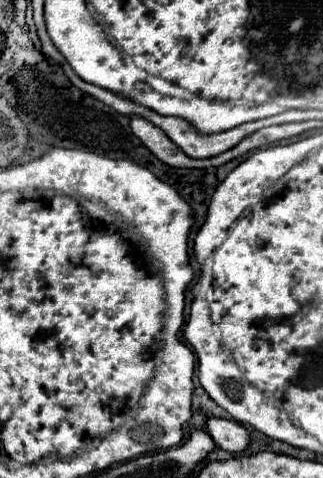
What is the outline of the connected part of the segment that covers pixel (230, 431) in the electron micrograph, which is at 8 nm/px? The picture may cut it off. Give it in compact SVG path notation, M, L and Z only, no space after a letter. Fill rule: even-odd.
M210 419L208 433L216 441L218 447L230 453L244 453L250 445L250 433L244 425L226 419Z

